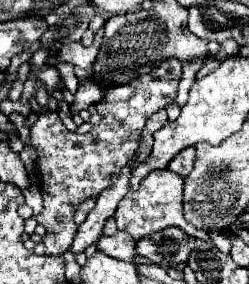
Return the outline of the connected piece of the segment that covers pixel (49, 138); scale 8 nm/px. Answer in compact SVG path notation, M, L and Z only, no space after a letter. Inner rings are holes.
M164 59L152 73L132 79L128 85L112 87L106 93L108 96L105 95L104 99L95 104L97 112L102 116L100 123L104 124L94 125L90 133L84 135L70 133L54 113L40 115L38 121L30 127L30 145L38 153L36 165L44 197L44 209L36 217L36 221L46 229L46 235L42 237L46 247L44 255L64 255L70 249L78 229L74 223L74 211L86 197L100 195L100 191L110 185L112 175L120 173L120 169L130 163L146 119L176 99L180 77L180 61Z

